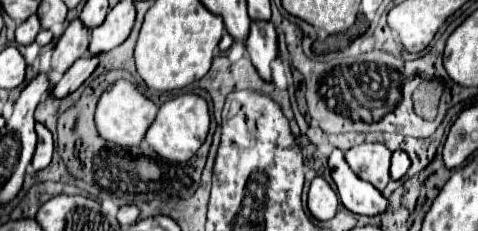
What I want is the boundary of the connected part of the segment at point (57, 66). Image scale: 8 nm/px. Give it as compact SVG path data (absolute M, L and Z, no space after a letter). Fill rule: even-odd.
M74 19L58 39L50 67L56 73L66 73L76 59L86 55L88 55L88 29L80 23L80 19Z

